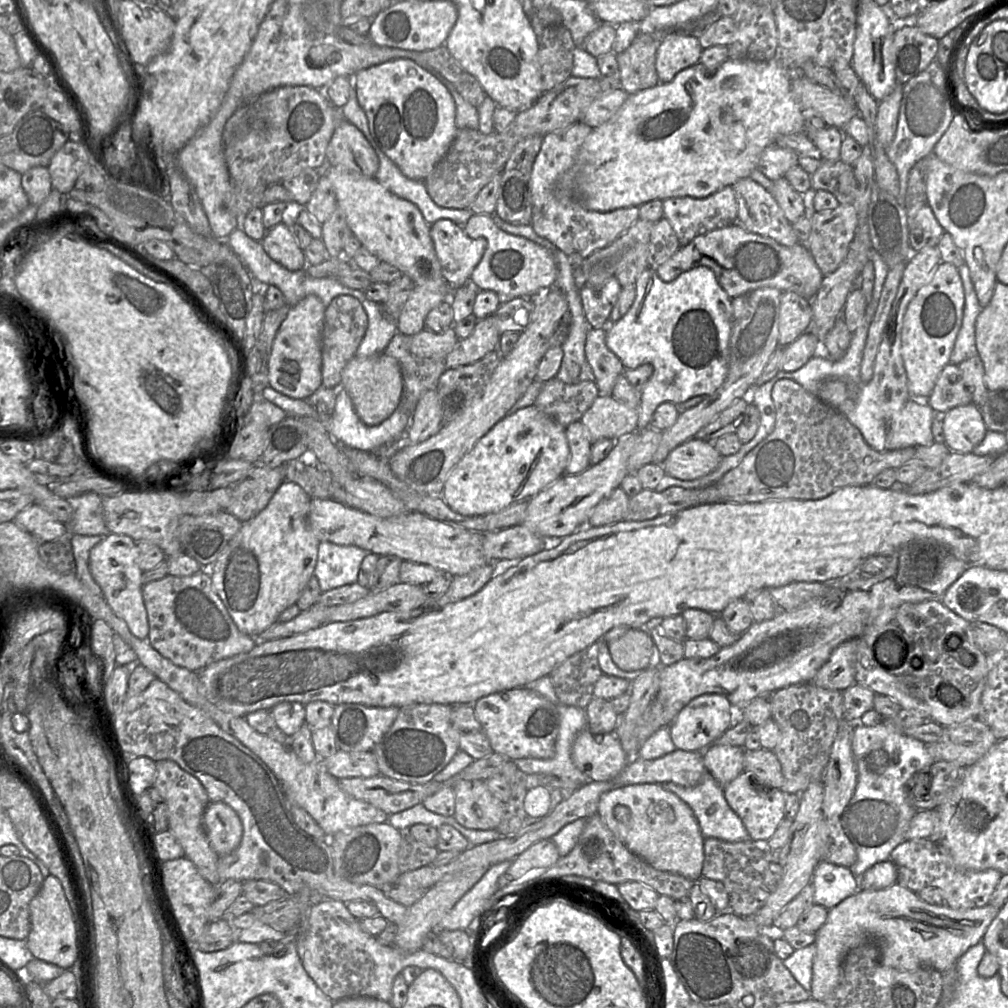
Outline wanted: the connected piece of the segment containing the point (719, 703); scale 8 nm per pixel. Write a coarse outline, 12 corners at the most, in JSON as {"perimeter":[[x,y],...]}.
{"perimeter":[[721,694],[692,699],[670,724],[678,750],[703,752],[737,712]]}

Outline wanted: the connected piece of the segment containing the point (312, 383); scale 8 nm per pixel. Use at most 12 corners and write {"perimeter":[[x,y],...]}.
{"perimeter":[[308,295],[274,338],[269,386],[304,399],[322,385],[325,306]]}

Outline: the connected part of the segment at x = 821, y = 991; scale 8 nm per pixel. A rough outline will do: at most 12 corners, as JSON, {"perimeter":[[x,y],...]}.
{"perimeter":[[899,884],[859,889],[815,933],[811,998],[850,950],[942,973],[999,908],[932,905]]}

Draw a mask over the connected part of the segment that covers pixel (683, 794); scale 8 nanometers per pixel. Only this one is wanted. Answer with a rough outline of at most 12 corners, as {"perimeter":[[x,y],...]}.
{"perimeter":[[708,771],[695,787],[661,785],[691,808],[704,839],[752,841]]}

